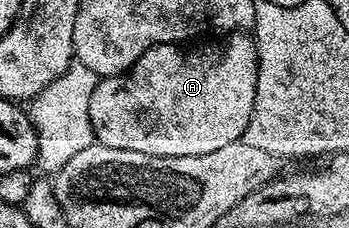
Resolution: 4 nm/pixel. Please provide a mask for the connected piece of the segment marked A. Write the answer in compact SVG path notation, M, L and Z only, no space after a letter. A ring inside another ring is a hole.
M234 31L220 38L222 41L217 41L214 45L205 45L202 49L189 49L193 47L182 47L180 44L175 45L156 45L147 51L143 51L143 55L139 55L139 59L129 68L128 73L120 73L117 77L102 77L97 82L95 91L91 91L91 127L96 144L106 145L107 147L119 147L123 151L143 151L143 155L155 155L156 157L186 157L187 155L207 155L207 151L219 151L219 147L227 147L227 143L235 143L242 140L245 135L245 128L251 119L251 111L255 107L255 91L257 90L257 80L259 79L259 55L257 54L256 40L248 32Z

